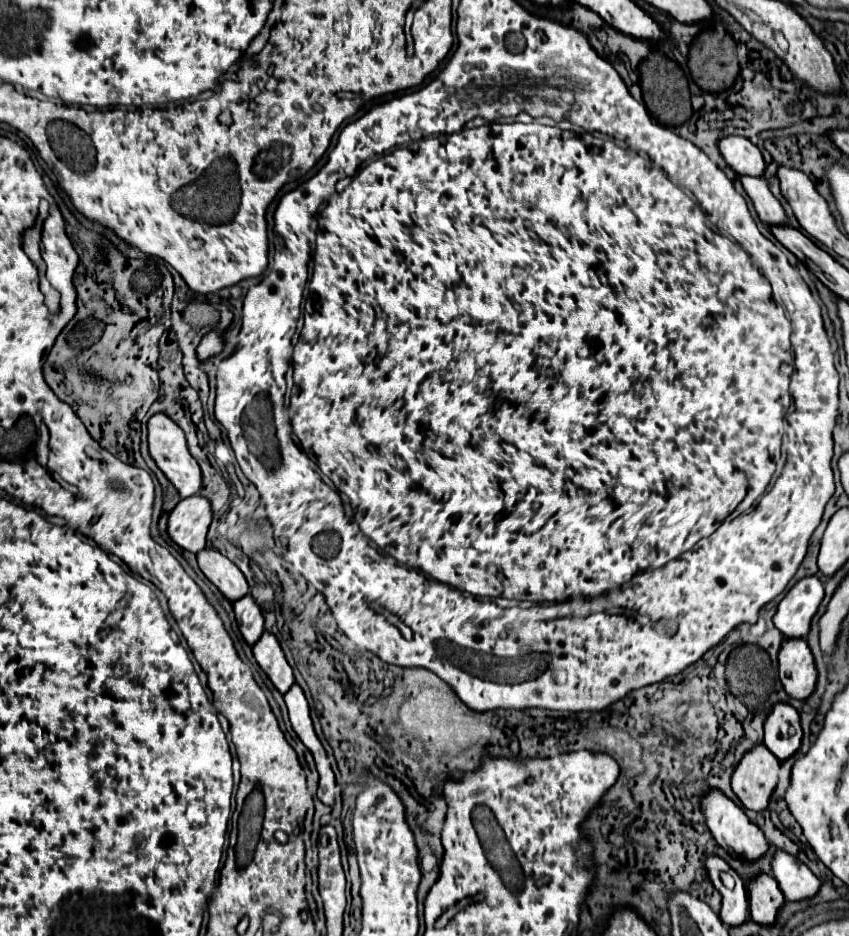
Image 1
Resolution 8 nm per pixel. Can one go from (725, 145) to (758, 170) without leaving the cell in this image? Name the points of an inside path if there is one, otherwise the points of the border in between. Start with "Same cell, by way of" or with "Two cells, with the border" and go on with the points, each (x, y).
Same cell, by way of (742, 161)

